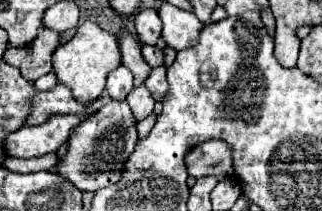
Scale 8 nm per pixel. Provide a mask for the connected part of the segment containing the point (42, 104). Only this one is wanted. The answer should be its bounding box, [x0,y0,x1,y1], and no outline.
[24,82,90,126]

